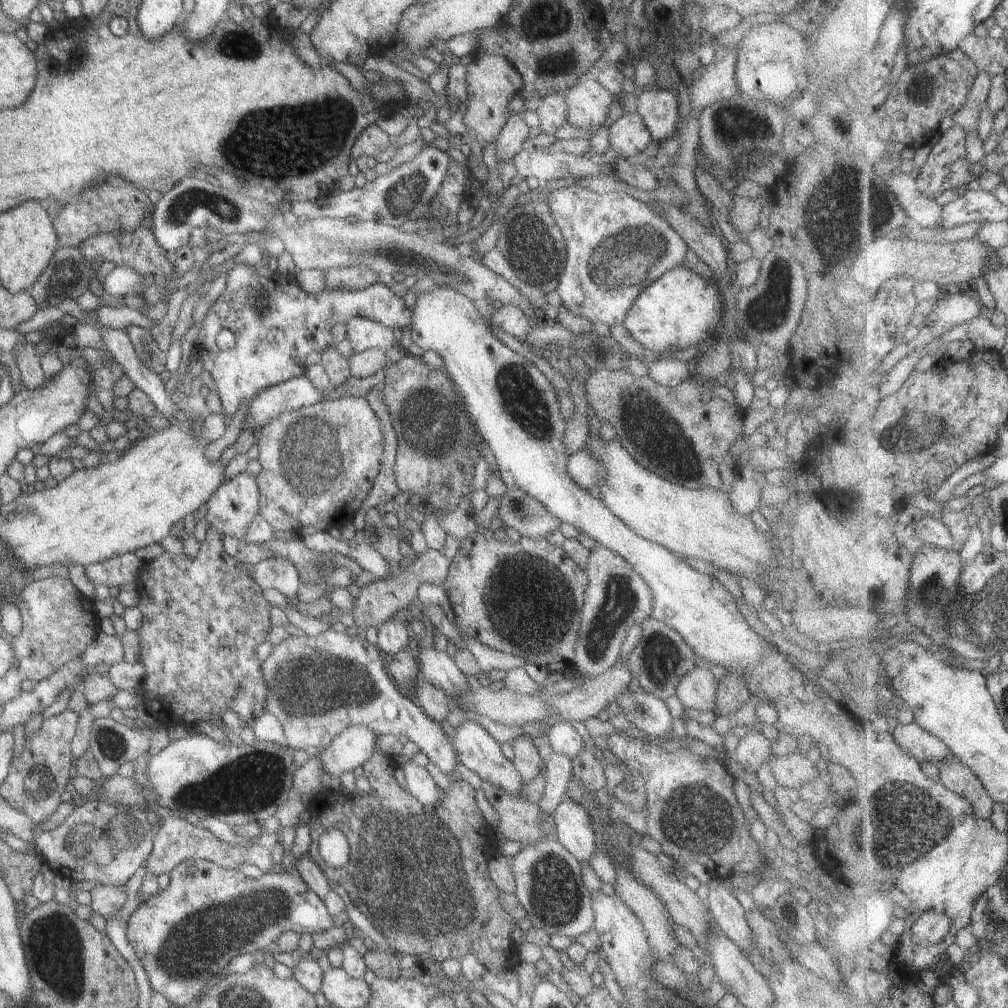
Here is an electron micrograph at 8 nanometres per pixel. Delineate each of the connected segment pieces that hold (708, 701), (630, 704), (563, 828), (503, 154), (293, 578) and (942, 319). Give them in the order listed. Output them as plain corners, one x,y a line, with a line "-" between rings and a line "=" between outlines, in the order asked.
694,665
689,672
685,672
685,674
677,680
675,690
673,690
673,696
679,700
683,709
707,712
714,708
717,688
718,680
713,678
708,665
=
623,690
615,703
625,719
650,738
661,737
671,729
671,718
665,704
650,693
=
564,798
557,804
551,816
554,823
552,838
561,844
561,847
565,848
580,865
589,864
589,860
597,850
587,812
571,798
=
511,113
492,140
496,150
496,162
510,160
514,154
517,154
530,129
525,125
521,113
=
280,557
261,560
253,565
253,578
261,590
275,589
285,596
296,596
299,591
298,572
289,560
=
961,291
959,294
943,294
932,312
931,323
934,330
944,332
986,313
975,293

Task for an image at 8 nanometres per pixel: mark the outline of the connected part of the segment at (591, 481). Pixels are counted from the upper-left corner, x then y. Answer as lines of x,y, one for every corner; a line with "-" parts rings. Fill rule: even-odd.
579,450
568,456
565,462
565,472
581,490
586,491
597,482
601,482
605,476
601,462
591,458
585,450

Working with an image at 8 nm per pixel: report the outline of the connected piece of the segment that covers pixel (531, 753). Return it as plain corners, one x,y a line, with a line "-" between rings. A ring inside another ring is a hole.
528,735
517,736
511,744
513,747
511,766
519,774
519,780
527,783
538,774
539,766
542,766
544,761
537,753
535,746
531,744
531,739

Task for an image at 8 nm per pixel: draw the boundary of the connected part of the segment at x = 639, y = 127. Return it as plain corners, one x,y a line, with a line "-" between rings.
631,108
609,125
607,133
609,147
624,159
641,152
652,141
643,119

